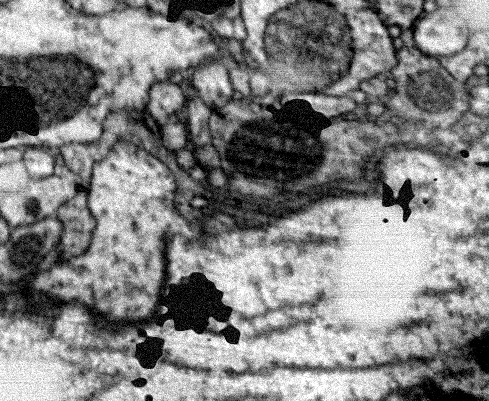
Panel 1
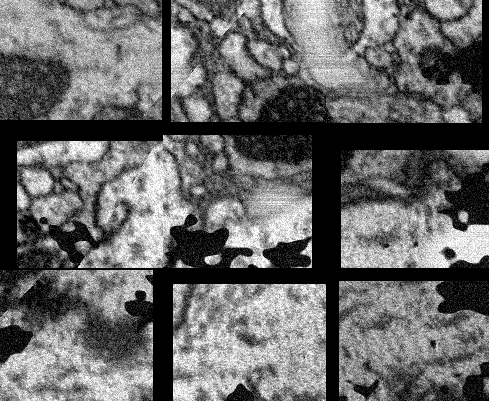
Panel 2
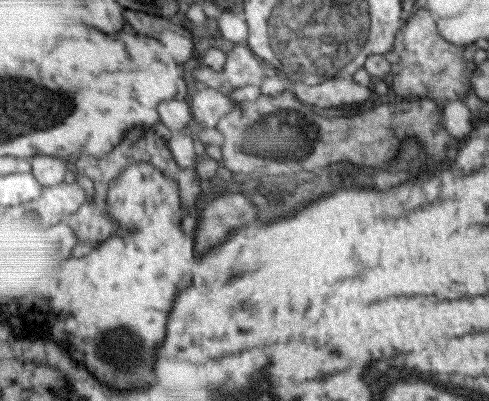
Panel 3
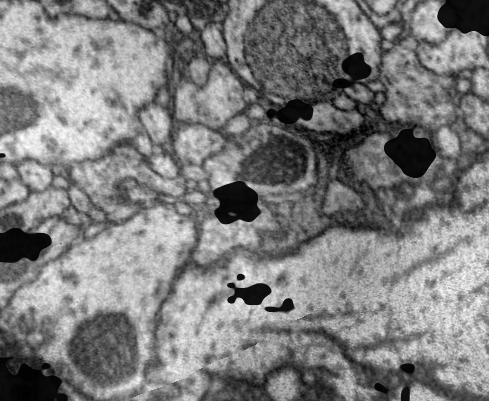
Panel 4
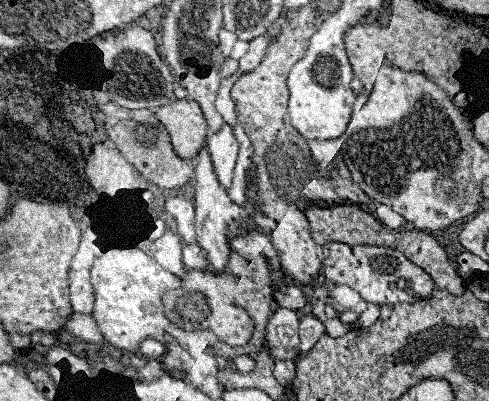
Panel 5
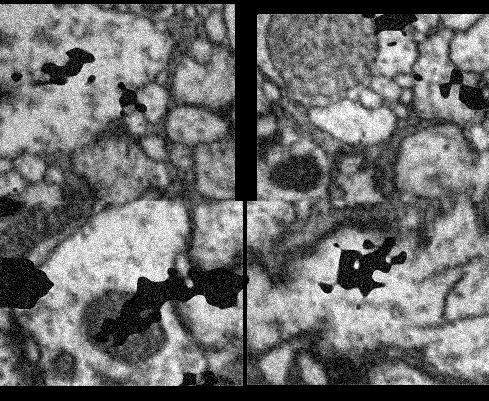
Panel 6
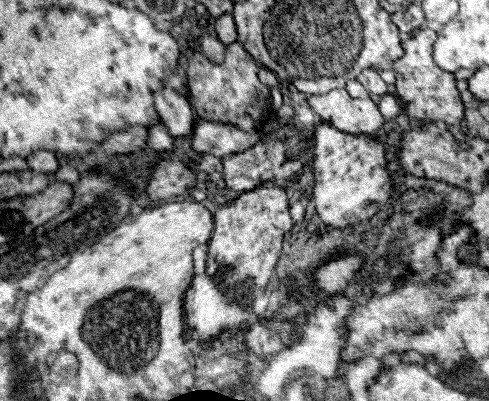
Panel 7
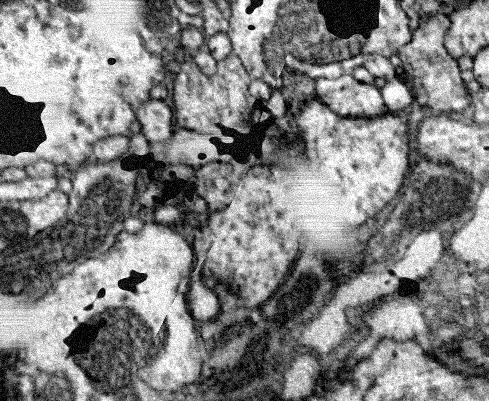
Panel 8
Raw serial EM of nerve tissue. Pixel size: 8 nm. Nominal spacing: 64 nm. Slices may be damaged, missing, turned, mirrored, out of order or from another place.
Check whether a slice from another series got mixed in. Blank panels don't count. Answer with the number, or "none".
5

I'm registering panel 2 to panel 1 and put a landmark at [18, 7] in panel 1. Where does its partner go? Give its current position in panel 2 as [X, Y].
[4, 1]

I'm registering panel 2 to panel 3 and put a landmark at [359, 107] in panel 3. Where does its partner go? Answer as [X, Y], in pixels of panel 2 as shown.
[364, 96]

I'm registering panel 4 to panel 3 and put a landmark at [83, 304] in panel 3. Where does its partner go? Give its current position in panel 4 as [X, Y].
[68, 303]

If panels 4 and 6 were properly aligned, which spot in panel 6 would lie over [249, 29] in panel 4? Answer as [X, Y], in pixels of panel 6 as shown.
[271, 20]

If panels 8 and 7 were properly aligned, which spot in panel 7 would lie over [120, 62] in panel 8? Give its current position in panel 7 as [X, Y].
[122, 43]

